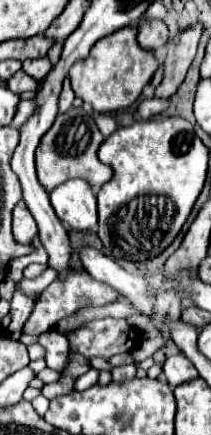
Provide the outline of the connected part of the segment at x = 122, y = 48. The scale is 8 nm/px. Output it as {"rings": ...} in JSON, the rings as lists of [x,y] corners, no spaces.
{"rings":[[[128,26],[98,40],[92,46],[90,56],[70,68],[70,80],[74,94],[88,102],[96,112],[116,112],[132,106],[138,100],[142,88],[150,82],[156,68],[156,54],[140,48],[136,42],[136,28]]]}

